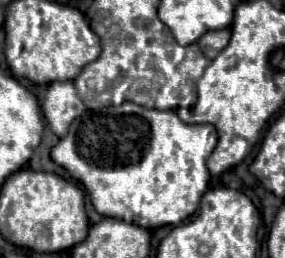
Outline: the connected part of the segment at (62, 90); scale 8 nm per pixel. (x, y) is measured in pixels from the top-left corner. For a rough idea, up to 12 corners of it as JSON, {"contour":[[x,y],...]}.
{"contour":[[53,81],[43,115],[53,133],[63,137],[83,115],[85,105],[73,81]]}

